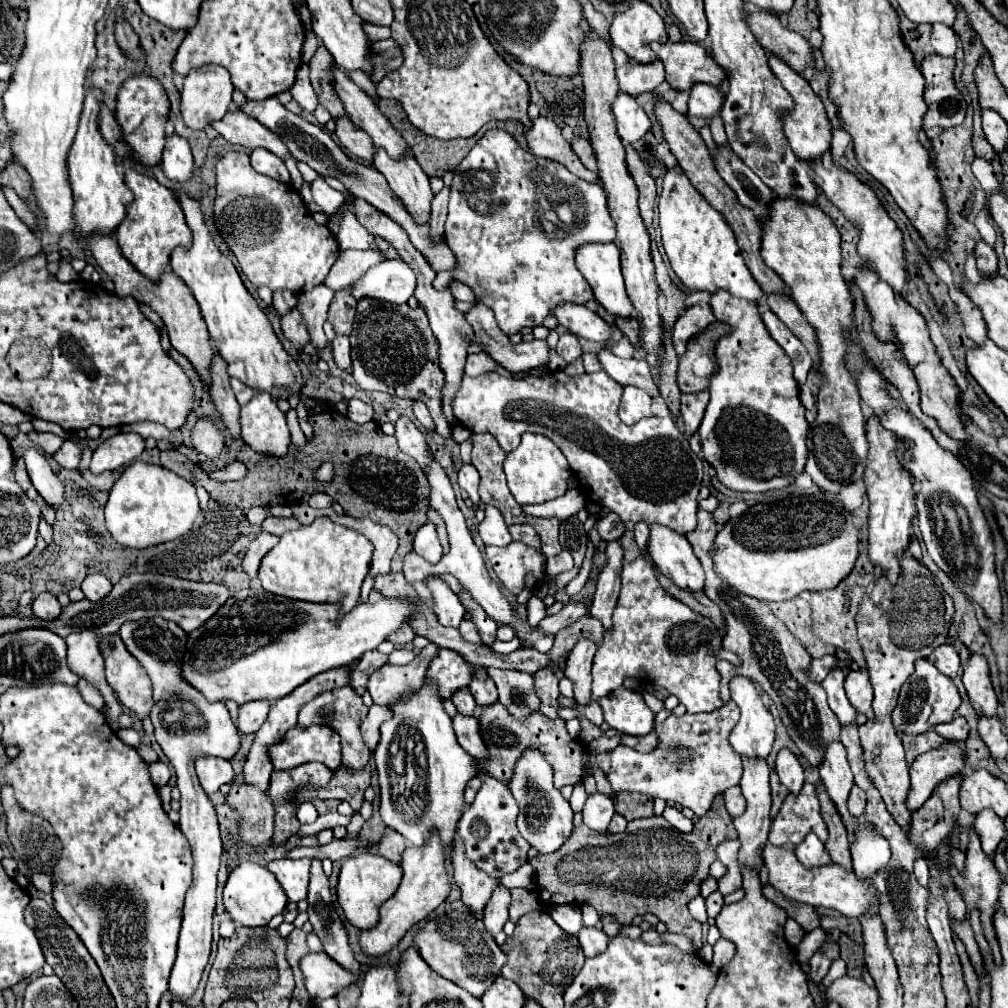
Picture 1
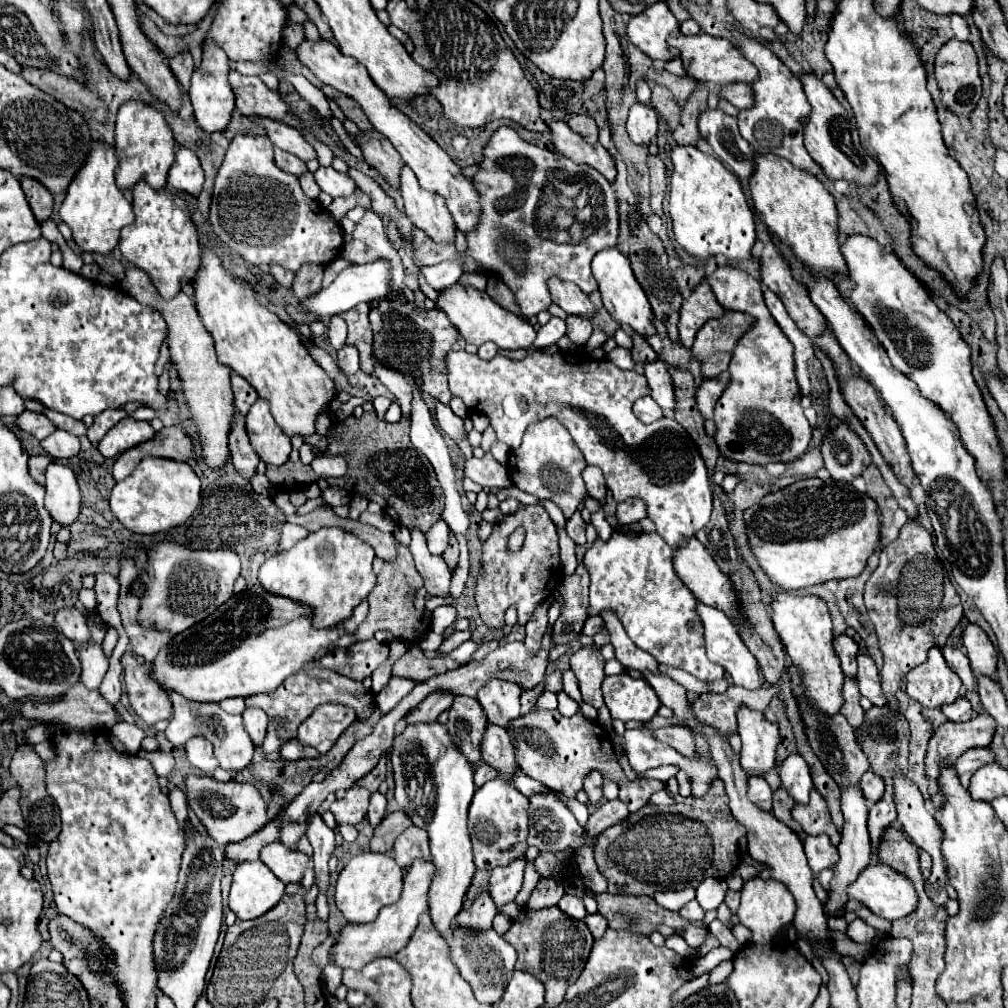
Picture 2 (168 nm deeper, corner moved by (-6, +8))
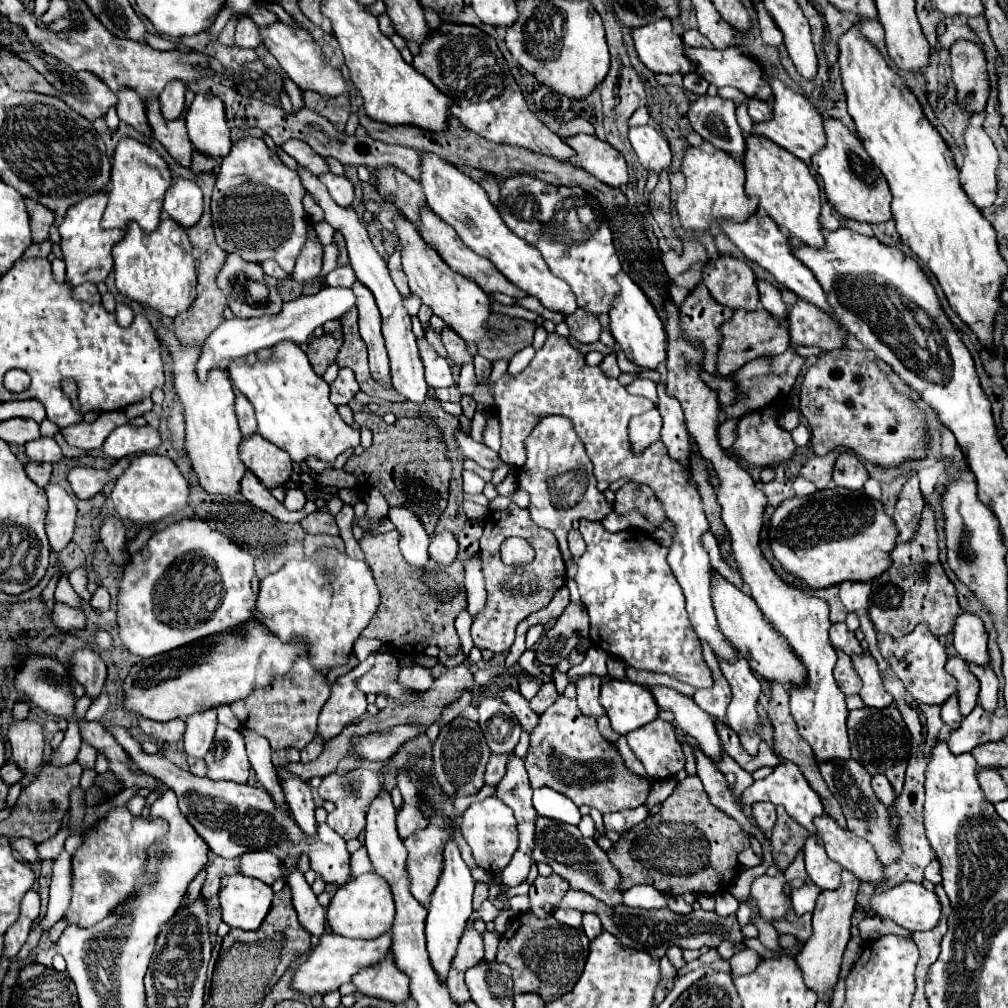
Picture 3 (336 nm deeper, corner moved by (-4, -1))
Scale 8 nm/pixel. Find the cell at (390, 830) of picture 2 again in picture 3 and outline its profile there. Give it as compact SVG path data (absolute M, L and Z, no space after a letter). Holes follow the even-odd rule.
M403 804L403 808L397 814L397 830L399 830L401 838L405 838L421 828L427 828L427 826L429 826L429 818L417 806Z

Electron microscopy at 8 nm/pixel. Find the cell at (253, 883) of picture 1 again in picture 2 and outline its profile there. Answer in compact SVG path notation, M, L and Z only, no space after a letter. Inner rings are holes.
M243 861L233 873L229 907L237 919L257 919L285 895L285 885L263 861Z

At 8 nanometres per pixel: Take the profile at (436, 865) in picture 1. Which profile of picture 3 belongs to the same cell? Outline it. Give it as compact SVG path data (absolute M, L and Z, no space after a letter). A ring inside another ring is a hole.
M325 932L315 948L311 948L309 956L305 962L301 962L293 976L291 976L291 990L303 996L313 996L313 994L327 994L333 990L339 990L341 984L351 982L351 978L365 966L375 964L375 960L381 960L385 954L391 952L391 934L383 934L375 940L355 940L355 938L345 938L337 936L333 932Z

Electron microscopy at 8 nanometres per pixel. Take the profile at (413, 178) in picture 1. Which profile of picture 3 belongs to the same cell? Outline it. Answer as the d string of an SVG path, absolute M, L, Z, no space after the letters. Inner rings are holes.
M423 208L421 212L421 236L423 240L427 240L427 244L431 244L439 254L441 258L445 258L445 262L455 270L455 272L461 272L463 276L475 280L487 294L493 294L493 292L501 292L501 294L507 294L507 296L513 296L513 298L525 298L529 296L527 292L523 292L521 288L517 288L515 284L509 284L509 280L505 280L505 276L501 276L501 272L497 272L497 268L493 268L493 264L489 260L485 260L483 256L475 254L473 250L469 250L461 238L457 236L457 232L445 224L441 218L437 218L429 208Z

